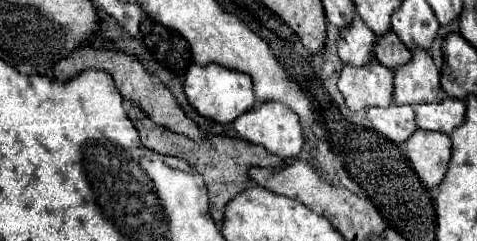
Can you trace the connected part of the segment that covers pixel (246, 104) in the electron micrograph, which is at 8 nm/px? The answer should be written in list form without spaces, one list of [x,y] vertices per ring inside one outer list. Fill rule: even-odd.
[[[191,65],[185,75],[185,95],[203,117],[209,117],[217,123],[233,123],[239,115],[249,113],[255,107],[251,77],[221,65]]]

